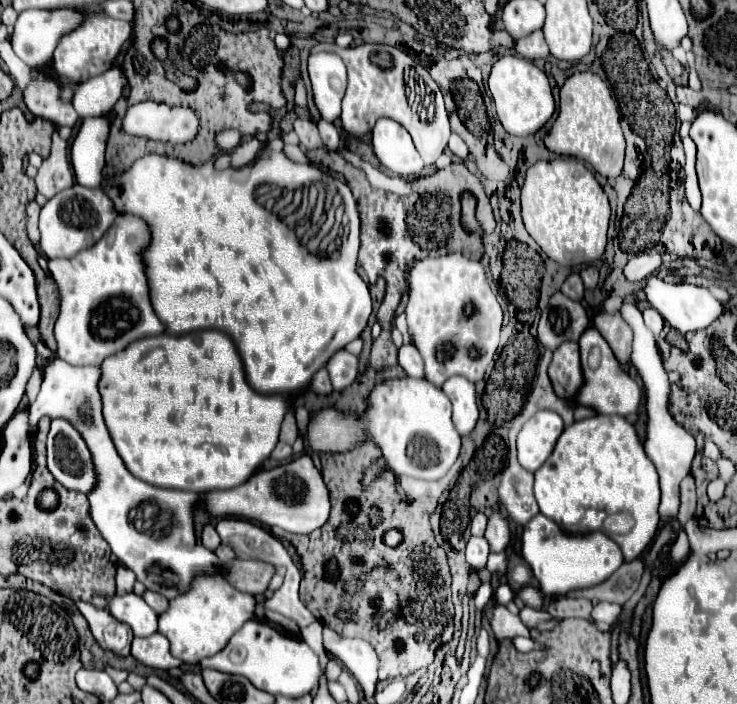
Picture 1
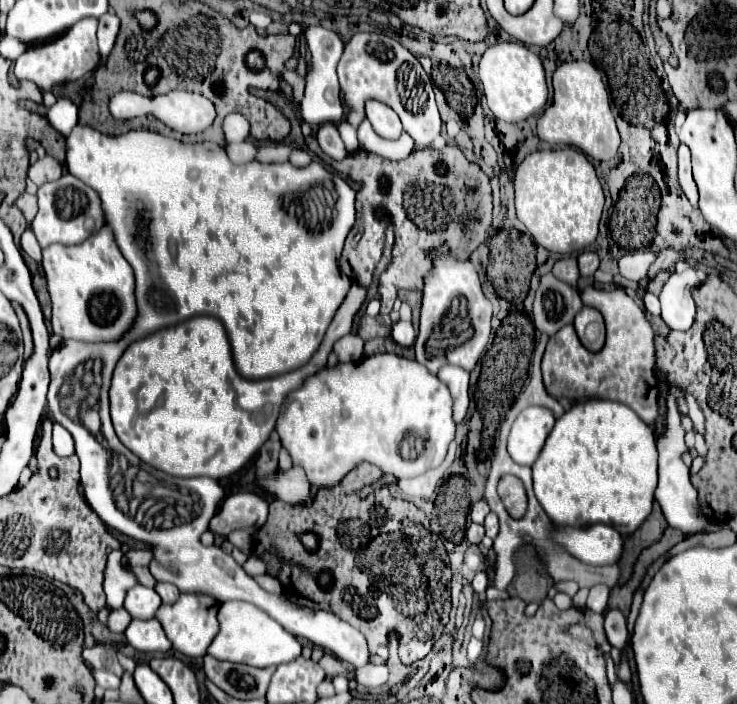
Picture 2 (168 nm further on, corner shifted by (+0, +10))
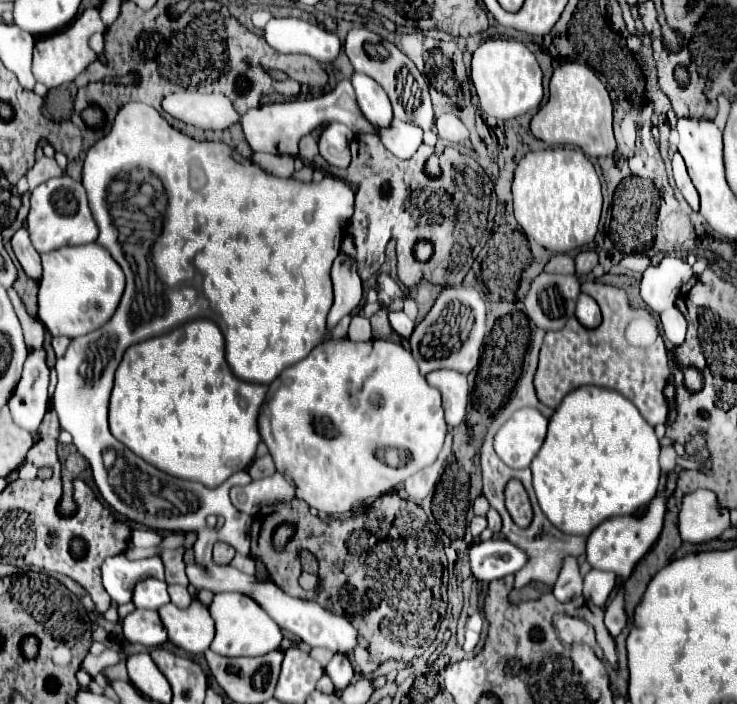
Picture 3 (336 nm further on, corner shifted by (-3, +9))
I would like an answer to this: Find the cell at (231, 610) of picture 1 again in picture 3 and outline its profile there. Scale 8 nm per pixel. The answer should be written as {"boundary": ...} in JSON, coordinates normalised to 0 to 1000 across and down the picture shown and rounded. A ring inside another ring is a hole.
{"boundary":[[[263,852],[252,866],[228,855],[214,864],[214,872],[233,915],[261,929],[274,929],[282,923],[290,906],[290,884],[282,864],[269,852]]]}

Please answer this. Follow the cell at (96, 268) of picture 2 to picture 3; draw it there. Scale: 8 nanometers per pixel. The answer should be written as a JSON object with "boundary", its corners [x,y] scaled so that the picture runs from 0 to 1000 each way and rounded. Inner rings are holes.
{"boundary":[[[130,344],[87,349],[57,361],[57,395],[52,415],[52,452],[71,477],[114,477],[144,460],[168,415],[168,386]]]}

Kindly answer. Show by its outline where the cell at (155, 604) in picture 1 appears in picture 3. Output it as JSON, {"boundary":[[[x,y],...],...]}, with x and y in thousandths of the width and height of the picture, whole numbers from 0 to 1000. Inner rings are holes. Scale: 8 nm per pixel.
{"boundary":[[[228,832],[228,841],[242,864],[255,864],[261,858],[261,847],[250,832]]]}

